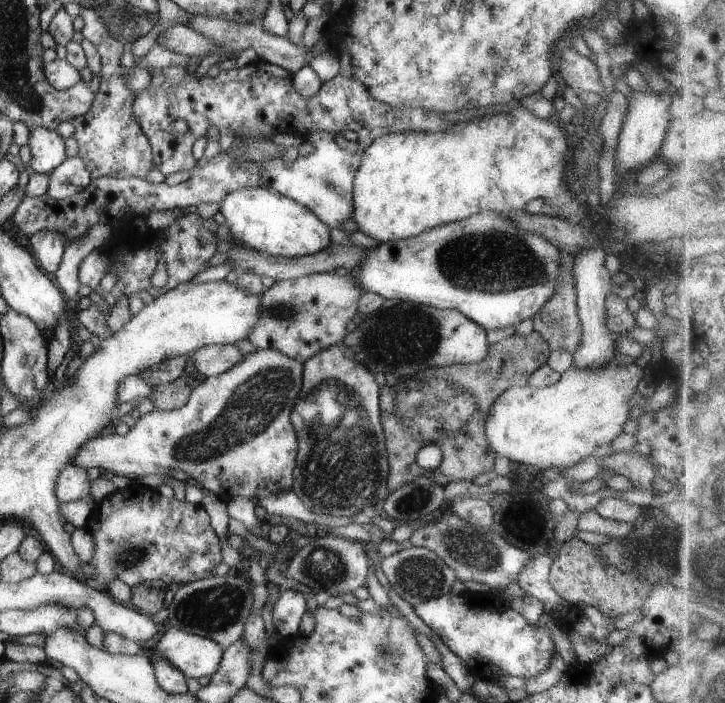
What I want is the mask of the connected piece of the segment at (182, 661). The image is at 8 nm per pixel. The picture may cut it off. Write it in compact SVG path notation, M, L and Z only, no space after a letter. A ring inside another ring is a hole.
M164 626L160 640L141 653L146 654L149 660L162 656L183 672L186 678L198 680L202 676L212 676L218 670L224 649L212 638Z

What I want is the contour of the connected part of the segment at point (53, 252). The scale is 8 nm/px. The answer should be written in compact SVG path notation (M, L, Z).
M41 230L30 236L28 244L37 265L52 276L58 270L67 246L64 236L54 230Z

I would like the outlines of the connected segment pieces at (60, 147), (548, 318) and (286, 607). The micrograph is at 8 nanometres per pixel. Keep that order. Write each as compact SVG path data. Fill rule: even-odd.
M32 130L27 144L31 152L31 160L27 166L34 173L50 174L68 157L65 153L64 138L53 130Z
M561 252L560 257L560 284L556 286L554 296L546 302L546 306L532 317L534 322L534 331L539 332L540 336L546 341L548 351L551 350L568 350L570 354L576 352L580 338L582 338L582 326L576 312L576 286L574 286L574 256Z
M293 589L281 591L278 602L274 604L274 610L271 612L275 630L282 639L299 634L298 626L307 608L302 593Z

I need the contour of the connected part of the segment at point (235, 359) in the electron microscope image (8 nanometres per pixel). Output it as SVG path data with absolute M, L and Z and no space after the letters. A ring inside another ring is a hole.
M236 344L204 346L193 353L190 355L192 364L196 367L197 372L205 378L230 370L246 356Z

